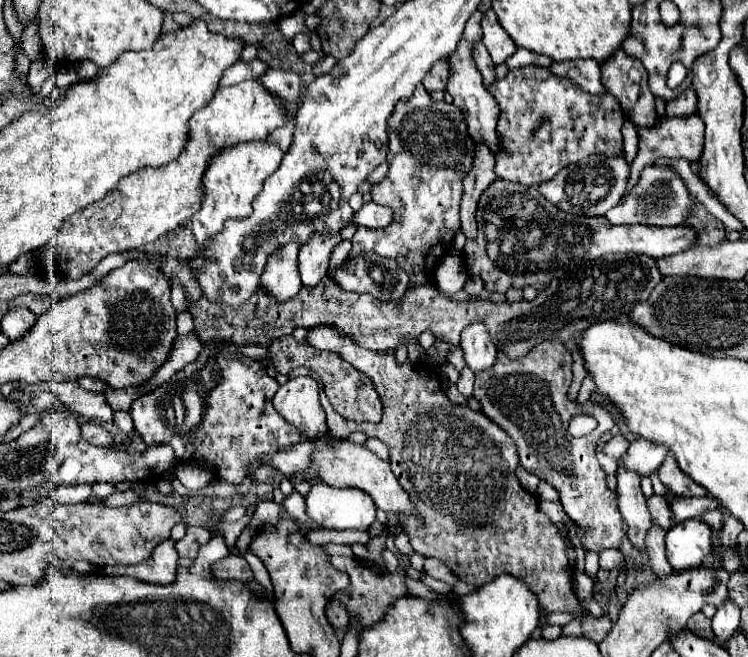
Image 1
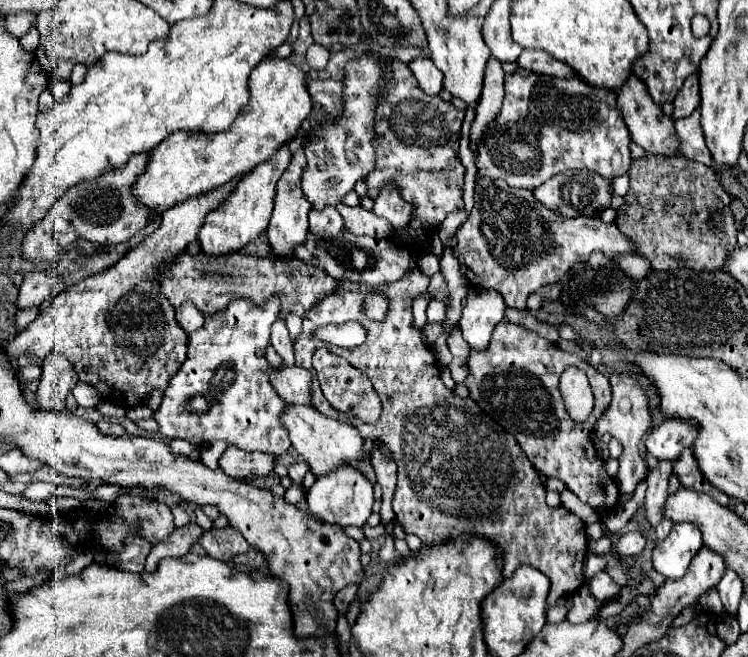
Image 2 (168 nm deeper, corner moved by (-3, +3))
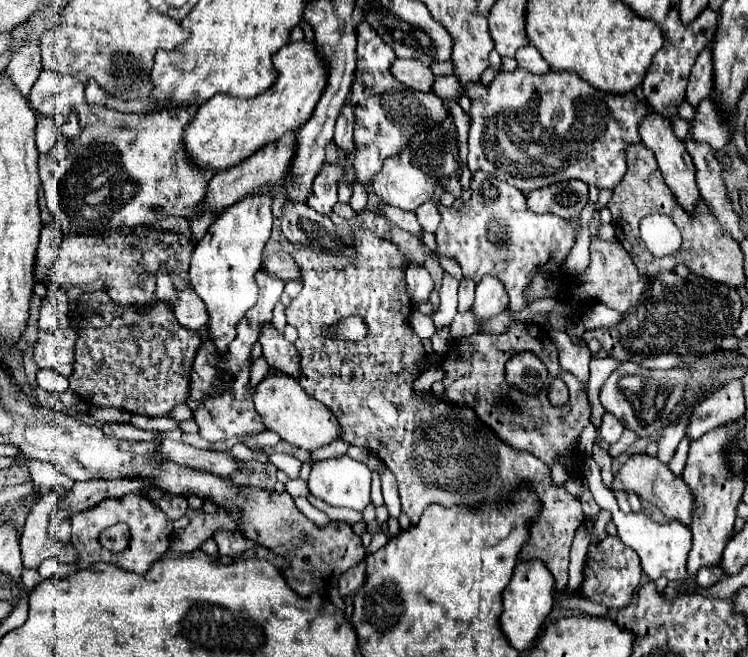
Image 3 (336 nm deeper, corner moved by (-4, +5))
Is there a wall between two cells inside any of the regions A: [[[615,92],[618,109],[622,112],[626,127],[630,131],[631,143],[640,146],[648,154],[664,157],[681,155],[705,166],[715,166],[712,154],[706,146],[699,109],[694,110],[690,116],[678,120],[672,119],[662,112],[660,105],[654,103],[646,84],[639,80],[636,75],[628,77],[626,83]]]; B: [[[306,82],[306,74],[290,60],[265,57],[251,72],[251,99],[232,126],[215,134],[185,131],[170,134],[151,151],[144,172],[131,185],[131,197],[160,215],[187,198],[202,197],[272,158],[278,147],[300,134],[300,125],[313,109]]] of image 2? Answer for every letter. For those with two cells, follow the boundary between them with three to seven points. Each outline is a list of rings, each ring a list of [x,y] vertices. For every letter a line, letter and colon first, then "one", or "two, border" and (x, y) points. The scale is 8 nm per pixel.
A: two, border (675, 120), (674, 129), (679, 141), (679, 154)
B: one

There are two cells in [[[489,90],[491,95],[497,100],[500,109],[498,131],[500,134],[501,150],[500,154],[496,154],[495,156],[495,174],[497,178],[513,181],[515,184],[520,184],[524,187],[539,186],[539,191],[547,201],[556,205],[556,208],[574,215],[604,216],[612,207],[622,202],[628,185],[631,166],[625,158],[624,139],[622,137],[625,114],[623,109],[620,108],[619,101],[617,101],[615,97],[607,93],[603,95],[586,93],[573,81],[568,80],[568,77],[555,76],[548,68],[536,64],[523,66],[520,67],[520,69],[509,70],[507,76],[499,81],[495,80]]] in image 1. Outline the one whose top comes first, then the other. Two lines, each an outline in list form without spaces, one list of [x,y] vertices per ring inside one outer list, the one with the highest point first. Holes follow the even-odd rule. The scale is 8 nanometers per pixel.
[[[527,65],[507,72],[505,78],[495,80],[489,88],[499,104],[498,131],[501,150],[496,154],[495,174],[497,178],[513,181],[524,187],[540,186],[550,181],[556,173],[571,164],[585,161],[594,154],[616,156],[624,150],[622,128],[624,111],[612,95],[591,95],[580,89],[568,77],[555,76],[548,68]]]
[[[624,150],[616,156],[594,154],[578,164],[563,168],[550,181],[540,183],[539,191],[551,204],[574,215],[604,216],[622,202],[628,185],[631,166]]]

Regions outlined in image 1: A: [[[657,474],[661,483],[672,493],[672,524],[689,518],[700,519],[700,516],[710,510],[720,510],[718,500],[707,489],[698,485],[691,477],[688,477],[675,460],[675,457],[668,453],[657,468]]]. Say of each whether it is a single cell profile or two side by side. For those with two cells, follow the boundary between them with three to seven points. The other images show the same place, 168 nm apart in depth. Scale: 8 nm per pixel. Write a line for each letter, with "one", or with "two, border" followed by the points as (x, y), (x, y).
A: two, border (708, 494), (689, 497), (675, 495), (673, 497)

